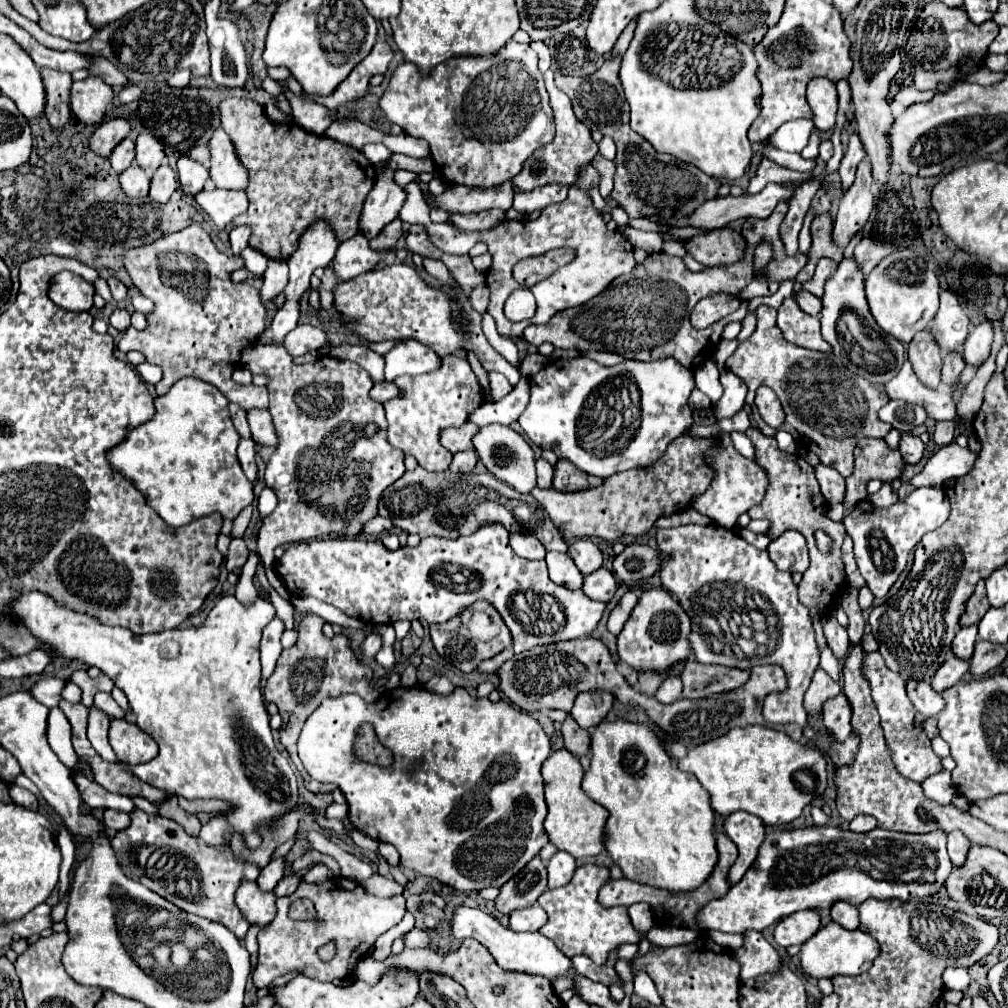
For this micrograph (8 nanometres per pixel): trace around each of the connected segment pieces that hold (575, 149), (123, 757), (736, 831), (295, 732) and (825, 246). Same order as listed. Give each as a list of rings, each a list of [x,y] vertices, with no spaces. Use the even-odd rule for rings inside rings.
[[[548,70],[544,74],[544,82],[546,82],[546,90],[550,94],[550,106],[554,110],[556,134],[548,146],[536,150],[536,154],[532,154],[532,158],[528,158],[528,162],[524,162],[524,170],[520,170],[520,174],[516,174],[516,178],[512,178],[512,184],[518,190],[534,190],[534,188],[550,184],[550,182],[560,182],[560,184],[568,184],[568,186],[576,184],[580,168],[586,166],[598,154],[598,146],[592,140],[590,130],[574,116],[570,98],[562,90],[556,88],[552,70]]]
[[[126,718],[112,720],[110,746],[114,748],[118,760],[126,764],[144,764],[158,754],[158,744],[154,738]]]
[[[734,812],[726,816],[724,830],[728,838],[738,846],[738,858],[728,872],[728,884],[734,886],[734,882],[740,882],[750,864],[756,860],[758,848],[764,840],[764,824],[758,816],[746,812]]]
[[[316,614],[302,616],[302,622],[298,626],[298,642],[294,648],[284,650],[284,654],[278,658],[278,672],[272,672],[272,676],[266,680],[264,686],[264,698],[266,702],[274,702],[282,716],[282,728],[280,728],[280,742],[288,750],[292,762],[300,770],[304,778],[304,786],[310,792],[332,792],[334,784],[320,784],[314,778],[308,776],[304,770],[298,754],[296,754],[296,740],[300,736],[300,730],[308,716],[320,706],[324,698],[334,698],[340,694],[354,692],[362,696],[366,702],[376,702],[380,698],[380,692],[370,688],[372,670],[364,662],[356,662],[356,654],[350,648],[350,642],[344,636],[334,636],[328,640],[322,634],[322,618]]]
[[[830,212],[818,214],[812,222],[812,250],[810,250],[810,260],[808,266],[804,270],[800,270],[800,274],[793,279],[793,282],[804,283],[814,276],[816,264],[820,258],[830,258],[834,262],[842,260],[842,248],[836,246],[834,238],[832,238],[832,216]]]

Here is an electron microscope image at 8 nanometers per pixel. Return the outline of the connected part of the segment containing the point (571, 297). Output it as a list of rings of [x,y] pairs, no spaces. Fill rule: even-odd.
[[[588,164],[582,174],[580,174],[580,183],[570,186],[566,200],[556,204],[556,206],[546,206],[540,214],[538,220],[512,220],[512,222],[502,222],[492,230],[486,232],[464,232],[464,230],[456,230],[450,224],[432,224],[428,218],[428,204],[422,198],[422,190],[418,186],[416,180],[412,180],[410,184],[404,186],[406,192],[406,202],[400,210],[400,216],[404,222],[408,224],[422,224],[428,228],[428,236],[430,240],[444,252],[452,254],[454,248],[472,248],[476,242],[486,242],[488,250],[492,254],[492,268],[486,274],[486,284],[492,290],[492,298],[490,298],[490,306],[488,306],[488,314],[494,318],[498,334],[508,336],[508,338],[520,338],[524,328],[530,324],[544,324],[548,322],[558,310],[570,308],[570,306],[580,306],[588,300],[592,300],[594,296],[598,296],[614,278],[622,276],[622,274],[630,274],[636,266],[634,262],[634,248],[632,244],[620,236],[620,232],[610,232],[606,228],[606,222],[602,218],[602,214],[592,206],[592,200],[588,198],[588,190],[592,186],[598,186],[600,176],[598,172]],[[552,248],[574,248],[576,250],[576,258],[574,262],[566,264],[564,268],[552,272],[546,280],[538,282],[536,286],[532,286],[532,294],[536,298],[536,314],[530,320],[522,320],[522,322],[510,322],[504,312],[504,300],[514,292],[514,288],[518,288],[518,282],[512,276],[512,266],[516,262],[520,262],[522,258],[528,256],[538,256],[540,252],[552,250]]]

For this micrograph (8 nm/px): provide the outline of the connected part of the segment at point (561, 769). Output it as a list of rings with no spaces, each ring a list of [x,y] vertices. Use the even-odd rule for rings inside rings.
[[[556,750],[542,766],[544,776],[544,788],[546,788],[546,804],[548,804],[548,816],[544,822],[548,840],[562,852],[568,852],[576,860],[598,856],[604,850],[604,824],[608,818],[608,810],[592,802],[586,792],[582,790],[582,776],[584,770],[568,750]]]

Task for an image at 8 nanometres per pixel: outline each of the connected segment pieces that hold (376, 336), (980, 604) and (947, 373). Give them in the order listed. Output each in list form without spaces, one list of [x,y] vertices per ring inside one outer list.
[[[394,262],[338,284],[334,288],[334,306],[342,324],[362,340],[382,342],[416,338],[440,356],[456,350],[474,352],[488,372],[502,372],[512,386],[520,380],[520,372],[486,340],[482,332],[482,316],[472,308],[470,296],[460,286],[434,288],[426,284],[406,262]]]
[[[978,582],[976,592],[972,594],[972,598],[968,600],[968,608],[960,620],[960,626],[970,626],[970,624],[978,624],[980,618],[986,614],[986,610],[990,608],[988,598],[986,598],[986,588],[984,582]]]
[[[960,352],[946,354],[944,356],[944,368],[942,368],[942,384],[950,386],[950,384],[958,382],[958,378],[960,378],[964,368],[966,368],[966,362],[964,362]]]

